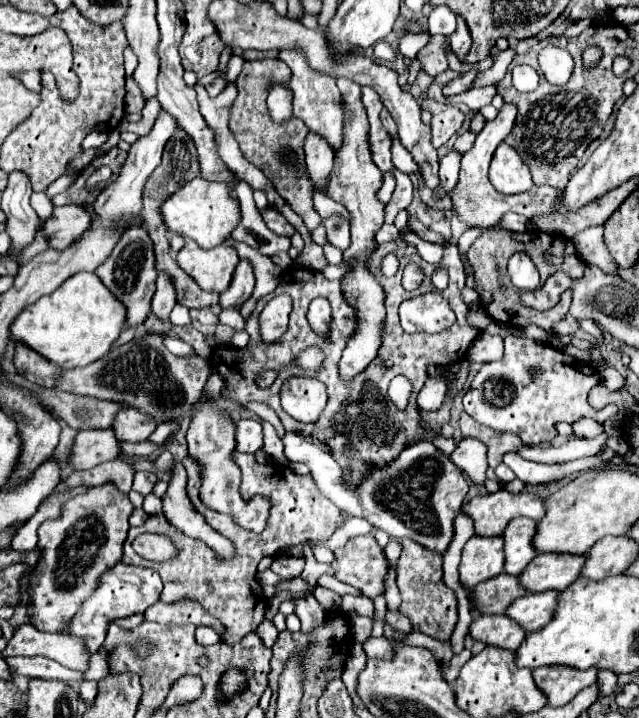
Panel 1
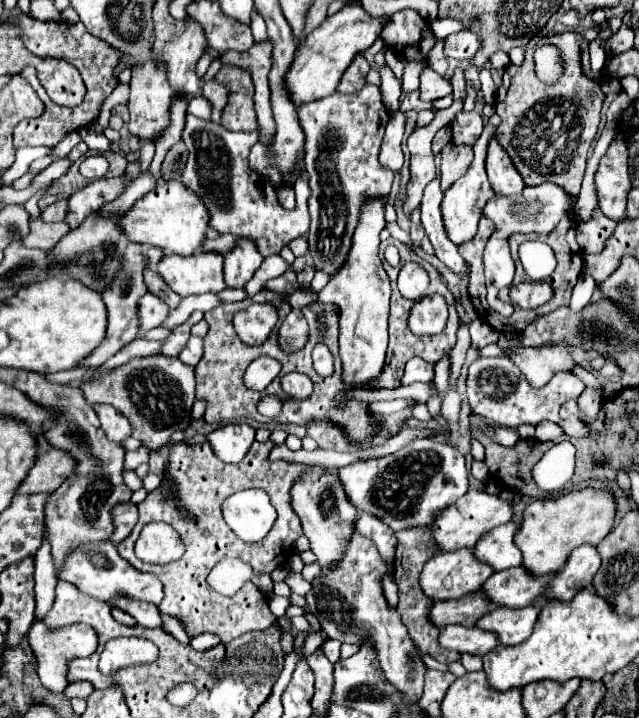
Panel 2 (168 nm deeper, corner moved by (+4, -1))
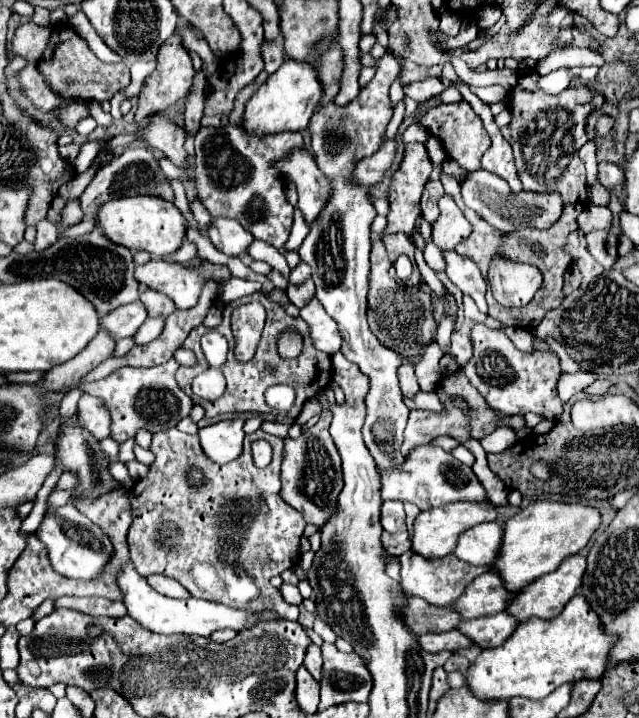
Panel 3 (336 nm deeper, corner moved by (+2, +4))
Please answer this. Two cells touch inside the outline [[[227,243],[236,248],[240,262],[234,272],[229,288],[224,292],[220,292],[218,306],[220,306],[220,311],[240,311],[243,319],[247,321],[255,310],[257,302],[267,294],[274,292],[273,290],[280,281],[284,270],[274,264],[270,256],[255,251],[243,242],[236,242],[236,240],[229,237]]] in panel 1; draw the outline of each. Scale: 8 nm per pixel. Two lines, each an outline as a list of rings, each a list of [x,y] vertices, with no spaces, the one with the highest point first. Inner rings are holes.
[[[229,237],[227,243],[236,248],[240,260],[249,261],[253,268],[253,275],[255,277],[254,290],[251,298],[243,304],[240,310],[241,316],[247,321],[255,310],[257,302],[264,296],[267,296],[267,294],[269,295],[274,292],[273,290],[275,290],[276,285],[280,281],[284,270],[274,264],[270,256],[255,251],[243,242],[236,242],[236,240]]]
[[[240,260],[229,288],[219,294],[220,311],[240,311],[251,298],[255,284],[253,268],[247,260]]]

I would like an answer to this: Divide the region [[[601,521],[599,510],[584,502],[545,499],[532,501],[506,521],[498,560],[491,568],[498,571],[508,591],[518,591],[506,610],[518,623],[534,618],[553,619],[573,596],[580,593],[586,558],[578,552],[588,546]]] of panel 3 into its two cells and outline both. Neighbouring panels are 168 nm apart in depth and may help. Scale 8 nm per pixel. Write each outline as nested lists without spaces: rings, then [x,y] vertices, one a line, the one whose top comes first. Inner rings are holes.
[[[532,501],[506,521],[498,560],[491,568],[498,571],[508,591],[520,591],[537,578],[554,572],[565,557],[588,546],[601,521],[599,510],[584,505],[584,502]]]
[[[573,554],[563,559],[562,563],[554,572],[545,574],[532,584],[528,584],[518,591],[518,595],[513,597],[507,606],[507,612],[515,616],[518,623],[525,623],[529,619],[553,619],[558,616],[565,604],[573,598],[577,593],[580,593],[582,579],[586,572],[586,558],[583,554]]]

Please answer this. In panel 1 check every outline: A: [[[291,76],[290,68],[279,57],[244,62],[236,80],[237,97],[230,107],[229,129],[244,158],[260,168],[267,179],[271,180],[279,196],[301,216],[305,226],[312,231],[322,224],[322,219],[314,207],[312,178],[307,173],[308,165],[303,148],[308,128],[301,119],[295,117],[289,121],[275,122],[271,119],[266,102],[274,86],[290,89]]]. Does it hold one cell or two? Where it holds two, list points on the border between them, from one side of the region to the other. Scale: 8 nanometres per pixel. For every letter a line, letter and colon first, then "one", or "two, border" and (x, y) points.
A: one

